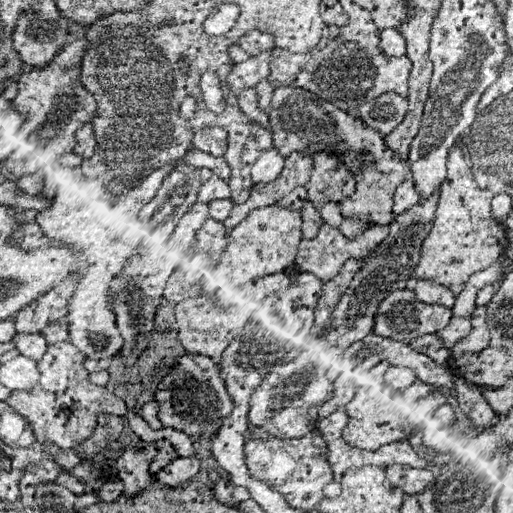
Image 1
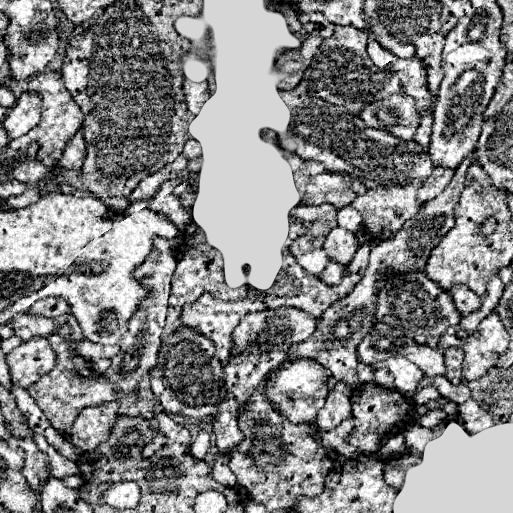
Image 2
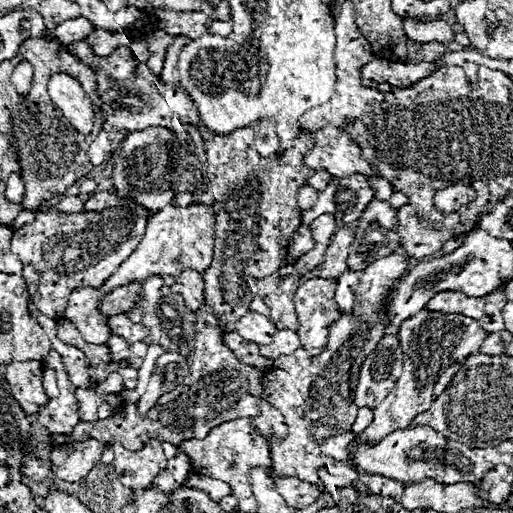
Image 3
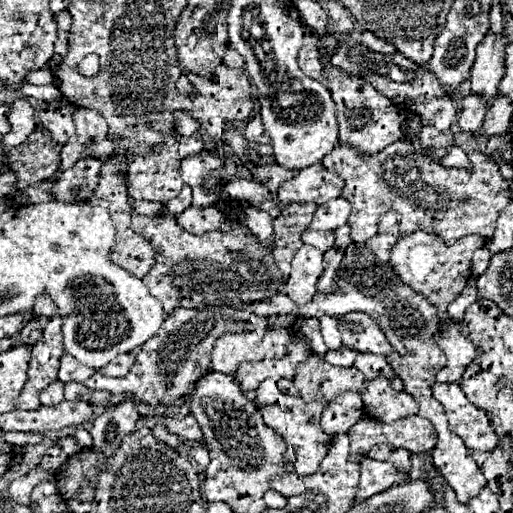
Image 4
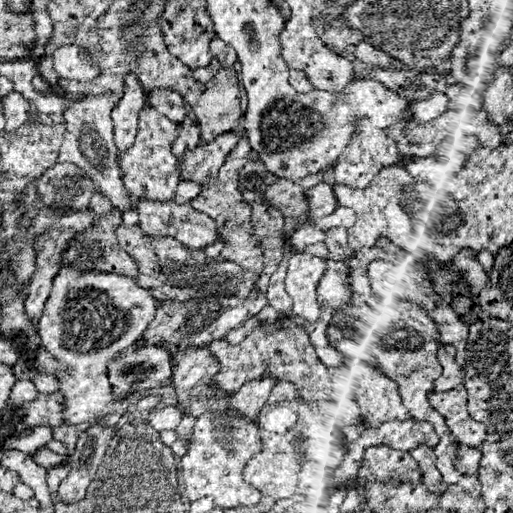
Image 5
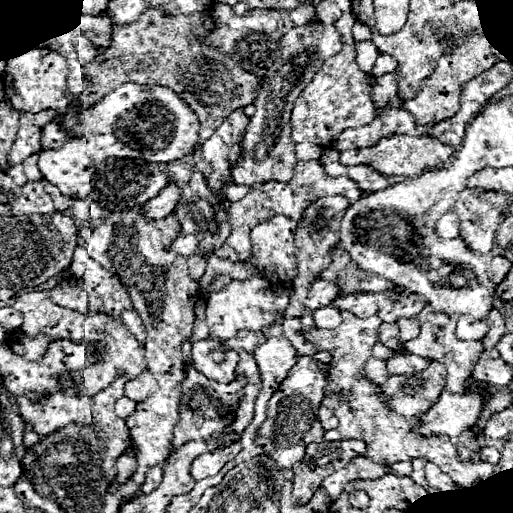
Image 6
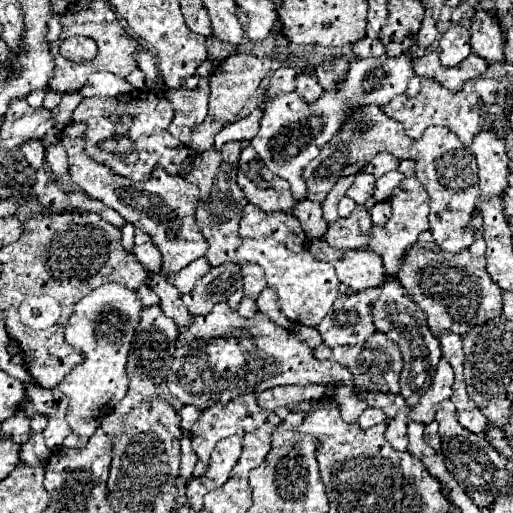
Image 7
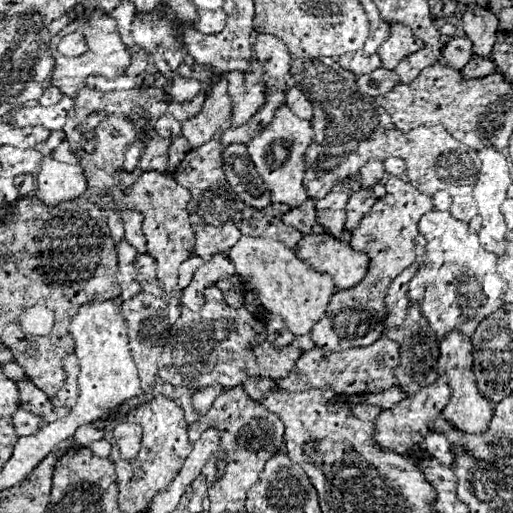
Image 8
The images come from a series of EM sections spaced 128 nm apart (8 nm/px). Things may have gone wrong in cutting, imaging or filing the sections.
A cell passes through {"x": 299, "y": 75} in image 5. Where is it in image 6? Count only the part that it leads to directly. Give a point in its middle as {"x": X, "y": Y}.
{"x": 447, "y": 225}

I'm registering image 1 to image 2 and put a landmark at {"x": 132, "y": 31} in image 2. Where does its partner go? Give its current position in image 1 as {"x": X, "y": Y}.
{"x": 137, "y": 20}

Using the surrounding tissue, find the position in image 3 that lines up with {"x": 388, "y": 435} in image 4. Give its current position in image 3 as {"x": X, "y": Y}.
{"x": 64, "y": 386}

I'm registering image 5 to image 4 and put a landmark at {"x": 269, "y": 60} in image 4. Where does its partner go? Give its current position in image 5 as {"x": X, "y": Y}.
{"x": 261, "y": 68}

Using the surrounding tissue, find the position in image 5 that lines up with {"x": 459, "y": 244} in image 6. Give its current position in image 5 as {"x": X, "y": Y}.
{"x": 323, "y": 82}

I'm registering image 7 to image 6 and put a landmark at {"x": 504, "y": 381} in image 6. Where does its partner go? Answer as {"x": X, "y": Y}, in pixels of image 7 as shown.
{"x": 478, "y": 77}

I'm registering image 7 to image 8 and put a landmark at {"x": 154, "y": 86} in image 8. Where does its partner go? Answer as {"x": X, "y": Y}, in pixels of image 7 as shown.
{"x": 153, "y": 86}

